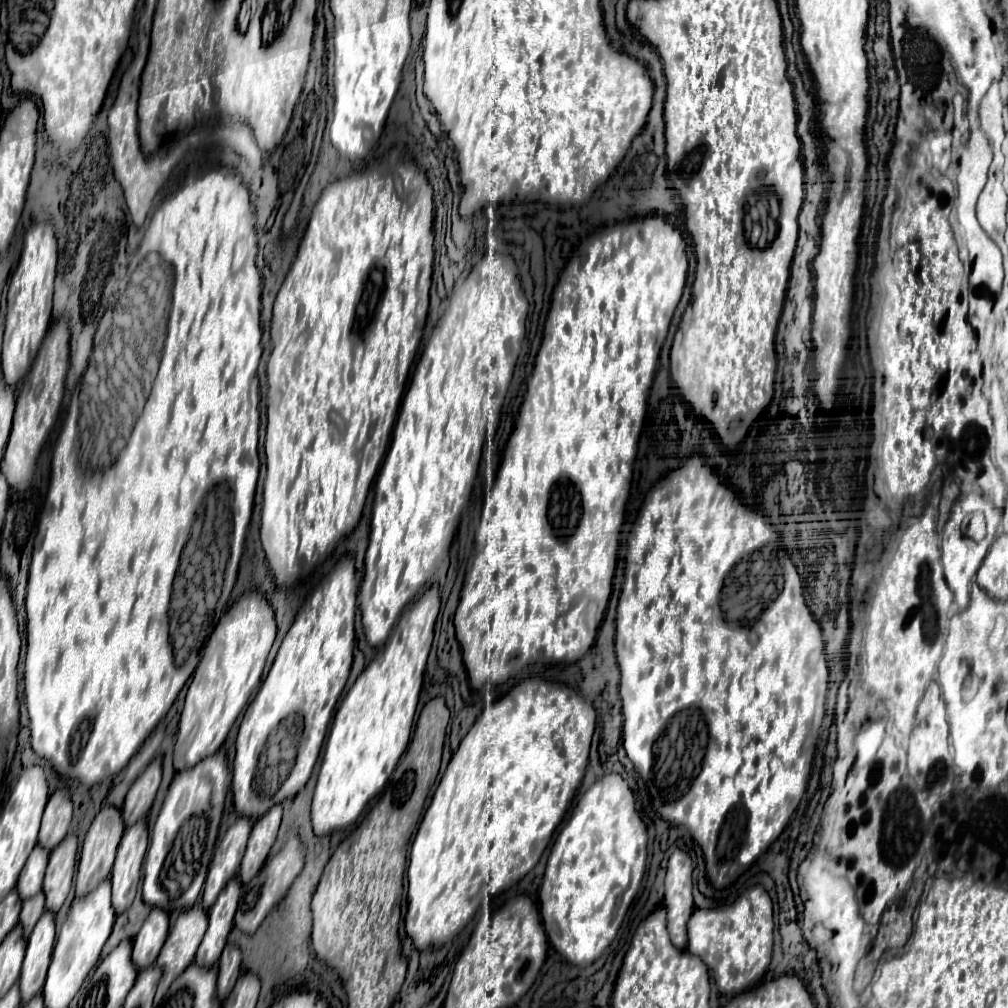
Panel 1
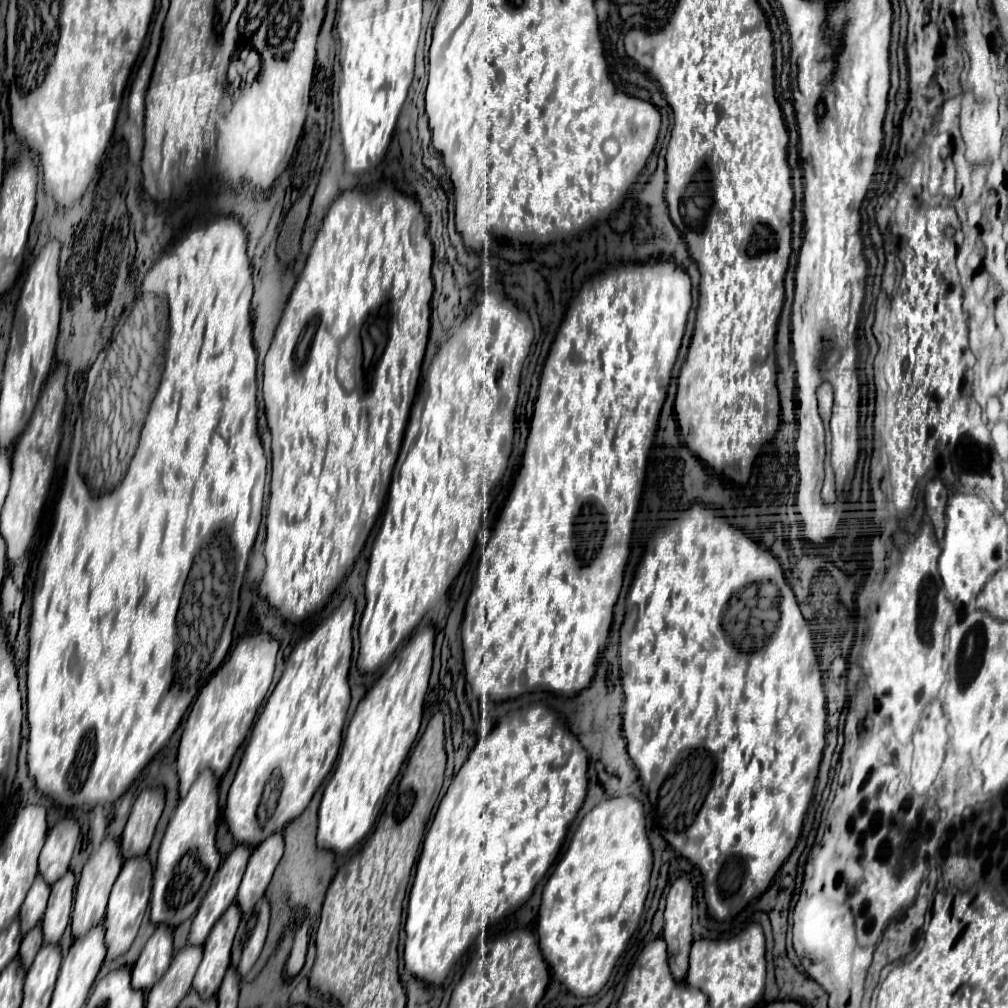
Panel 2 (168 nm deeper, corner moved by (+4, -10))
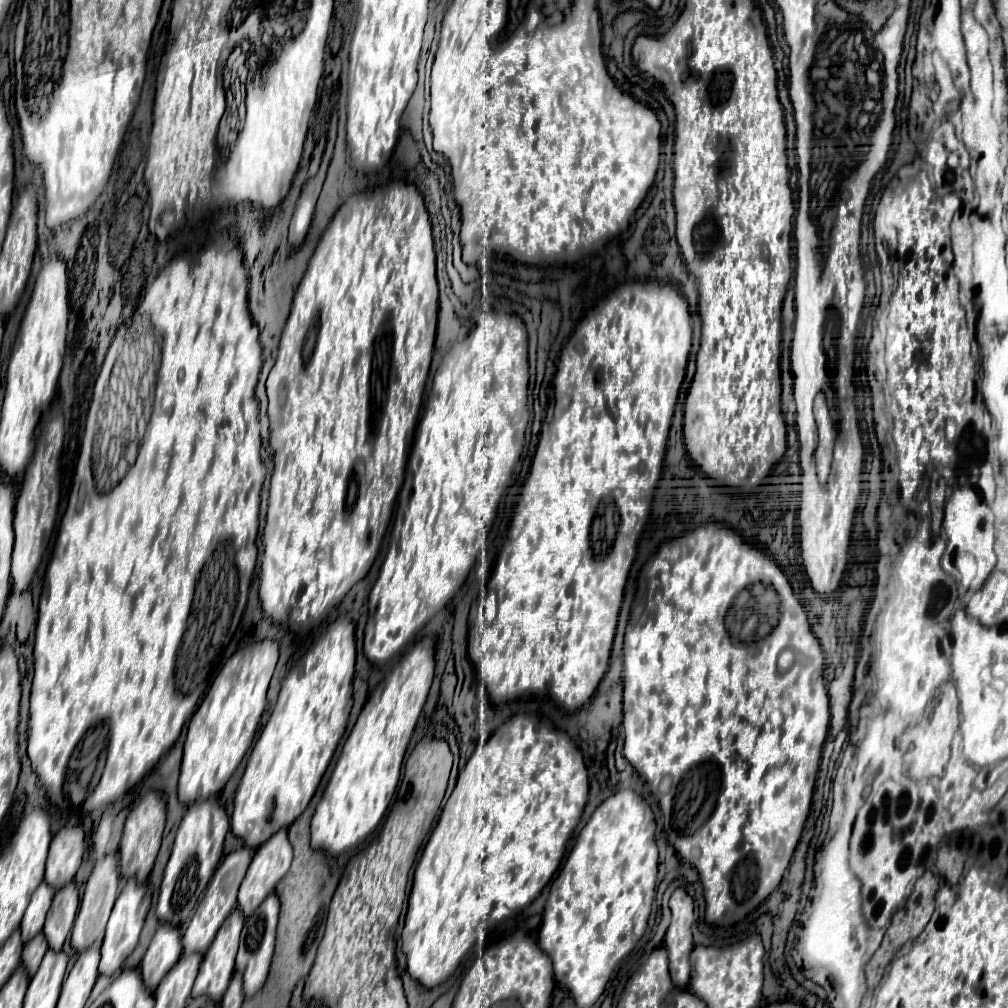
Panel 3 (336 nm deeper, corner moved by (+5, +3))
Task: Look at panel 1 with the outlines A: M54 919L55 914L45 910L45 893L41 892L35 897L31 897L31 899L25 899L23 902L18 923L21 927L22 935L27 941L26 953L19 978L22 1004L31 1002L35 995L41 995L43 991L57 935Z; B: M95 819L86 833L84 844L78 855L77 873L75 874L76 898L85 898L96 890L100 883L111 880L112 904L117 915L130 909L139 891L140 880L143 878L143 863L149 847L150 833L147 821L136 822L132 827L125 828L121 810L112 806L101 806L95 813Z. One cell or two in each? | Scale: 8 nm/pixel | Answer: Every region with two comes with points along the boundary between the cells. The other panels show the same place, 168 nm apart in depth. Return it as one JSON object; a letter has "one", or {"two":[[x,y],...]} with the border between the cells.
{"A":{"two":[[45,910],[31,930],[27,942]]},"B":{"two":[[125,828],[116,850],[110,878]]}}

